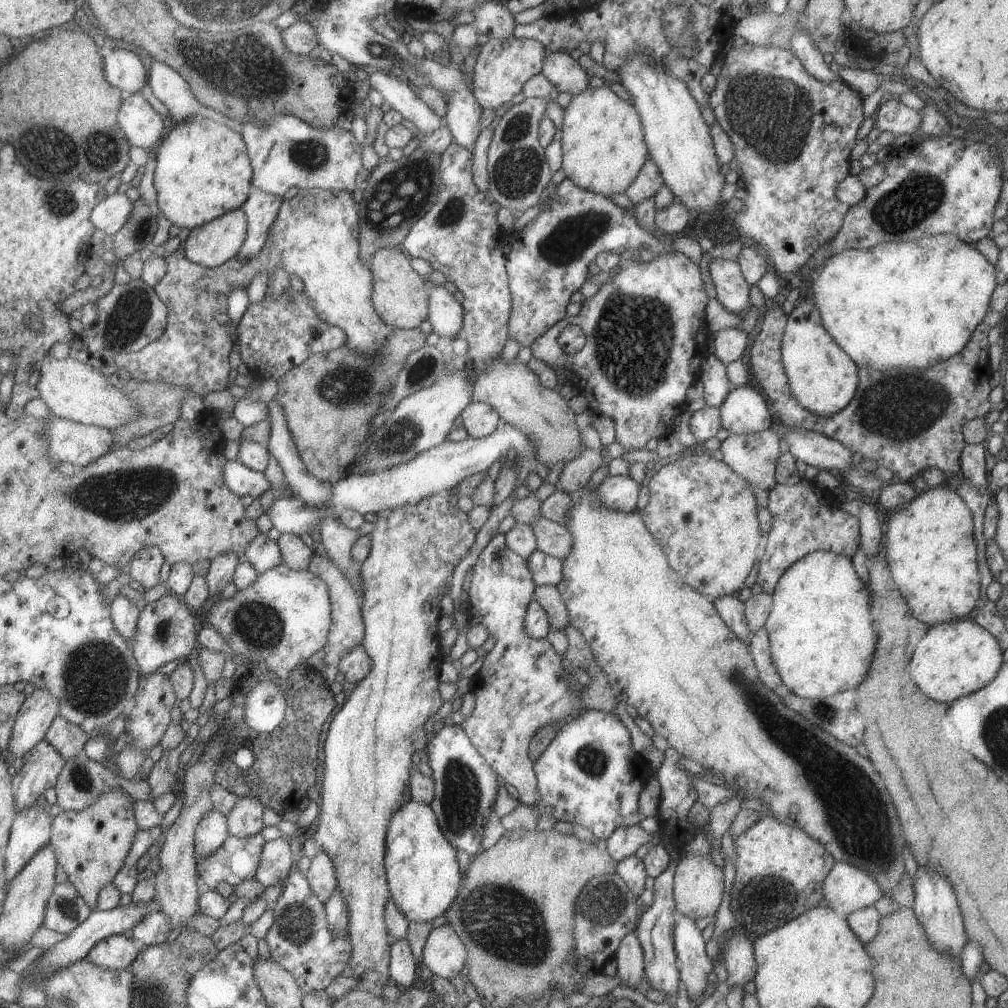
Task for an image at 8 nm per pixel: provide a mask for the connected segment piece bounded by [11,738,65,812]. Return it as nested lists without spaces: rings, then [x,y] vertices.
[[[44,738],[22,754],[22,767],[12,776],[11,788],[16,812],[36,802],[37,796],[47,788],[54,788],[55,781],[64,765],[64,758]]]

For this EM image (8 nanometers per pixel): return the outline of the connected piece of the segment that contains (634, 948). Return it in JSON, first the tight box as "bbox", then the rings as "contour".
{"bbox":[614,931,644,989],"contour":[[[634,931],[627,933],[614,952],[616,976],[621,985],[639,989],[644,976],[643,952]]]}

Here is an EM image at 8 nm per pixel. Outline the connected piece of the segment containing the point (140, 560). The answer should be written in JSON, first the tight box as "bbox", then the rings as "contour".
{"bbox":[128,545,164,591],"contour":[[[153,545],[140,548],[128,562],[130,577],[141,584],[143,591],[160,584],[159,570],[164,558],[160,548]]]}

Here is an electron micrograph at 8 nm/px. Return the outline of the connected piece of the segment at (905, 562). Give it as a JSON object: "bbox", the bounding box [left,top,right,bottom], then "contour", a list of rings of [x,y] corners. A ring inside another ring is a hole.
{"bbox":[882,483,979,627],"contour":[[[945,483],[919,494],[888,520],[882,548],[892,581],[899,589],[913,618],[928,627],[955,619],[966,618],[979,598],[979,572],[975,550],[973,519],[965,502]]]}

